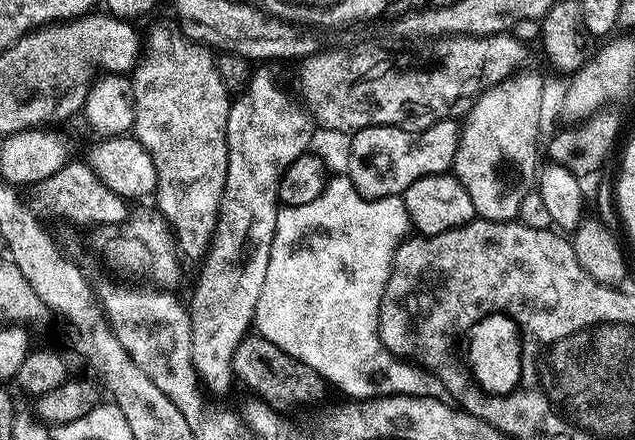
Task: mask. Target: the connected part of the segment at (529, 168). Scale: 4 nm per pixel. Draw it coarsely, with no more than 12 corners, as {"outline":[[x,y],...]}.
{"outline":[[542,81],[483,88],[453,176],[483,221],[536,185]]}

